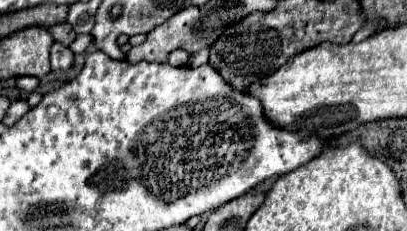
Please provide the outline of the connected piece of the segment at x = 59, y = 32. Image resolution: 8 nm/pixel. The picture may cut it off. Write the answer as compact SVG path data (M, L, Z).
M59 23L57 27L51 27L51 31L53 31L55 41L59 41L59 43L71 45L73 39L75 39L75 31L73 31L73 27L69 23Z

